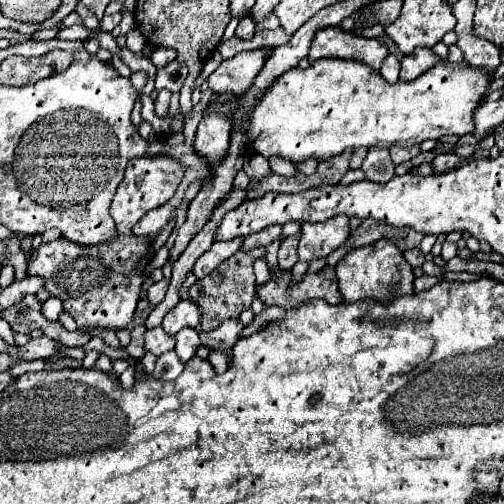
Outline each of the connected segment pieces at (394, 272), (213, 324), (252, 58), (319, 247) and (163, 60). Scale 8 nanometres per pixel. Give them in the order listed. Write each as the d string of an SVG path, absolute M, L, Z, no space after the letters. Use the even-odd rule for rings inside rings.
M380 239L374 245L364 245L354 249L336 265L336 275L340 283L340 293L344 301L360 301L360 299L390 299L392 295L410 295L414 293L414 273L412 267L402 257L402 251L388 239Z
M254 249L250 253L242 253L238 251L236 255L232 255L230 259L226 259L216 271L212 271L210 275L206 275L202 281L196 281L190 287L190 299L194 303L198 303L202 315L200 315L200 325L202 331L212 331L216 329L224 319L236 319L240 317L242 311L250 309L252 299L256 297L256 281L254 281L254 273L252 273L252 263L258 257L264 257L264 249Z
M256 49L256 51L238 53L236 57L222 61L220 67L208 77L210 89L214 93L232 91L236 95L248 91L268 57L270 53L266 49Z
M336 215L324 223L304 223L298 257L302 261L328 257L348 237L350 237L350 219L344 215Z
M156 47L156 49L152 51L152 57L150 57L150 61L152 61L156 67L164 67L164 65L168 65L168 63L174 61L174 59L176 59L176 51L166 49L166 47Z

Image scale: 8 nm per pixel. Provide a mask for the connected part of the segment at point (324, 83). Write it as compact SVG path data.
M320 59L308 69L290 69L282 77L274 81L274 85L266 91L266 95L258 101L258 105L250 111L250 129L248 143L250 149L270 159L272 155L280 155L290 159L292 163L306 161L316 157L318 161L340 155L346 147L412 147L420 145L426 139L438 141L444 135L468 135L472 133L472 111L478 107L480 99L488 95L488 87L494 81L492 71L484 71L480 67L472 67L452 61L440 61L426 73L422 73L414 81L398 81L388 83L380 73L372 71L372 67L358 61L344 59Z

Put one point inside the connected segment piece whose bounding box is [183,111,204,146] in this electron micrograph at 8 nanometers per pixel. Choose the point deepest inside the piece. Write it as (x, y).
(189, 130)

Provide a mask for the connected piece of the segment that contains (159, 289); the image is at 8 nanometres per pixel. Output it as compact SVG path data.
M162 279L162 281L158 281L158 283L152 283L152 285L148 287L148 303L150 303L150 307L158 305L158 303L164 299L166 289L168 289L168 281L166 281L166 279Z

